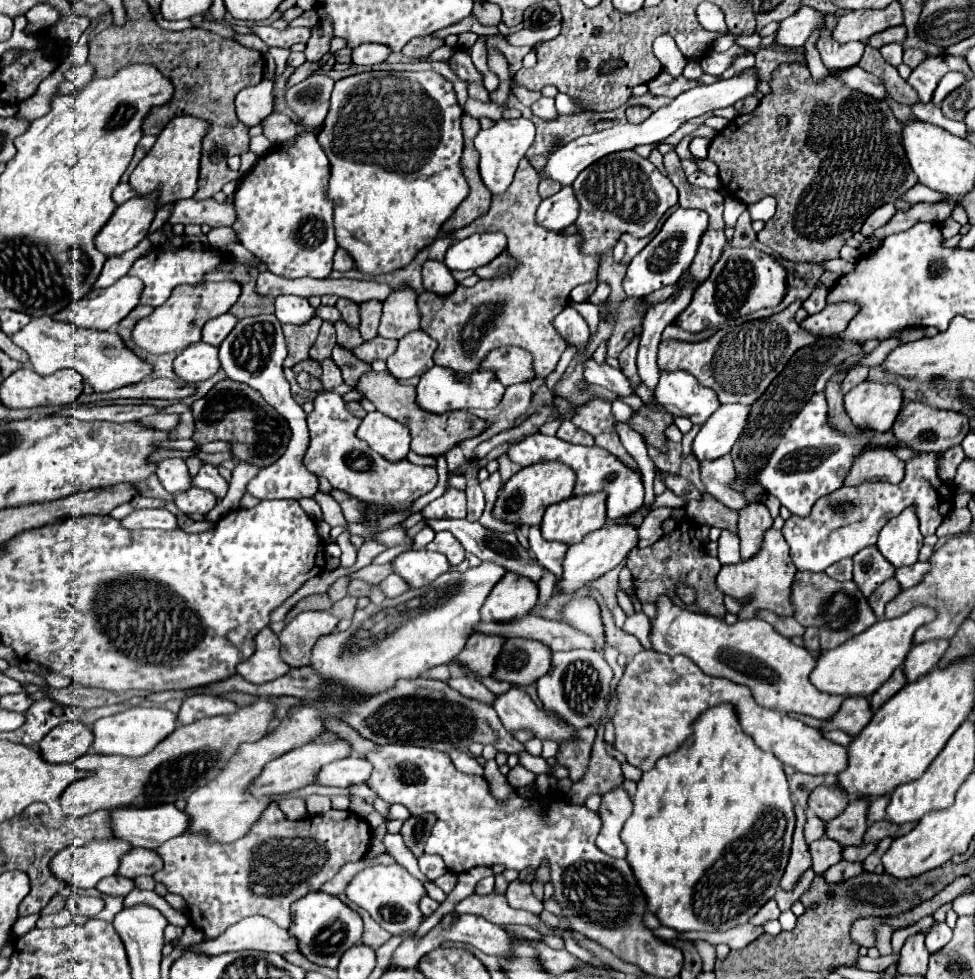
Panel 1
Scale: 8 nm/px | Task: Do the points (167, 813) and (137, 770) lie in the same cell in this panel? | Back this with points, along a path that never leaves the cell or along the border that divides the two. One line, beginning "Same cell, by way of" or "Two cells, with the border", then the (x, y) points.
Two cells, with the border (111, 811), (117, 810), (118, 808), (125, 808), (129, 805), (134, 808), (153, 808), (154, 806), (161, 806), (162, 804), (174, 803)

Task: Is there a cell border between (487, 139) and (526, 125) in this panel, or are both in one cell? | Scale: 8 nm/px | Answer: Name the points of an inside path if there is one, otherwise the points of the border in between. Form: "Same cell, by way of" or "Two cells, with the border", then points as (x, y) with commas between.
Same cell, by way of (506, 130)

